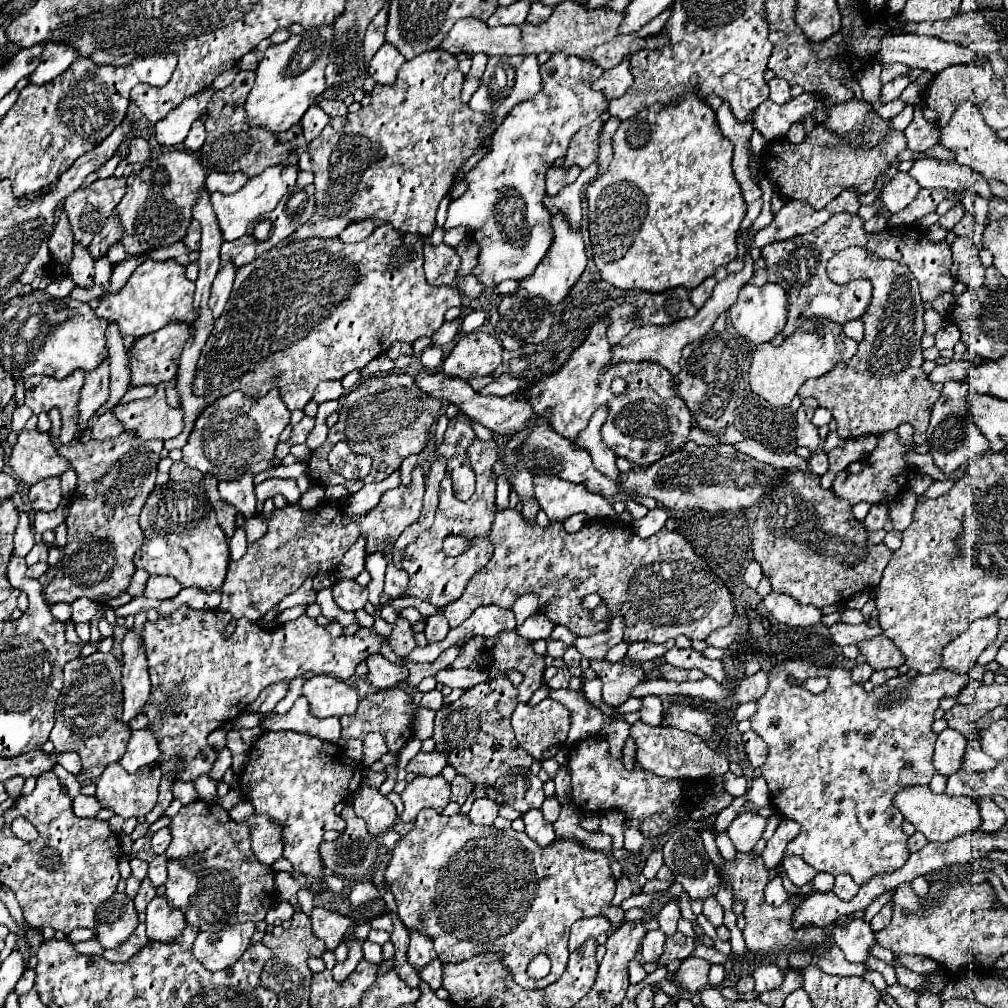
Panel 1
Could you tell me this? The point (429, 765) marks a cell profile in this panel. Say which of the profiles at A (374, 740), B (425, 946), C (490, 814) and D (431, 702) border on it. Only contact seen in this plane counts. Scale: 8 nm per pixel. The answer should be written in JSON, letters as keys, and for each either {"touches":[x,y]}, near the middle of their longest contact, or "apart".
{"A":"apart","B":"apart","C":"apart","D":"apart"}

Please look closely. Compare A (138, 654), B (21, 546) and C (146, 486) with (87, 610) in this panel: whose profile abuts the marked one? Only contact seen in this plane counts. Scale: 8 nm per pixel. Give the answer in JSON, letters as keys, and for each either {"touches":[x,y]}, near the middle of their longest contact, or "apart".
{"A":"apart","B":"apart","C":{"touches":[85,597]}}

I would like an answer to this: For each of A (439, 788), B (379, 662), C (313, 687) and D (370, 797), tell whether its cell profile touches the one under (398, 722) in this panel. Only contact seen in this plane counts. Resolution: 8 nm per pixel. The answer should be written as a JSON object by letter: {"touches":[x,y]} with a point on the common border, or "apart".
{"A":"apart","B":{"touches":[387,689]},"C":{"touches":[353,713]},"D":"apart"}

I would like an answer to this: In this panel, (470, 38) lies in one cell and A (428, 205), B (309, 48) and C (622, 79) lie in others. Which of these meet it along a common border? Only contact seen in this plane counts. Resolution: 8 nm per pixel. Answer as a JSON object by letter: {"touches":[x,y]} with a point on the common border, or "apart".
{"A":{"touches":[447,52]},"B":"apart","C":{"touches":[618,64]}}

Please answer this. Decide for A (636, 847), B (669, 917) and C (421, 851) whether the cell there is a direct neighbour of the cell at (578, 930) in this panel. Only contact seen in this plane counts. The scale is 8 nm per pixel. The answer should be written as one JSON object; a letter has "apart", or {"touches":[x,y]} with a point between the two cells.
{"A":"apart","B":"apart","C":{"touches":[573,925]}}

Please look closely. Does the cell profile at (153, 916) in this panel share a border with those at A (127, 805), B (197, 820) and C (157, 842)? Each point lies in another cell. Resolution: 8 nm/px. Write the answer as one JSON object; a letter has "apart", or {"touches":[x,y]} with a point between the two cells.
{"A":"apart","B":{"touches":[175,907]},"C":"apart"}

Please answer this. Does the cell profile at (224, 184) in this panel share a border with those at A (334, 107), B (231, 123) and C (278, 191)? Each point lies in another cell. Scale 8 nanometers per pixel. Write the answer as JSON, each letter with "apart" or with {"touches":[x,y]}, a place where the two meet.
{"A":"apart","B":{"touches":[230,172]},"C":{"touches":[234,192]}}

